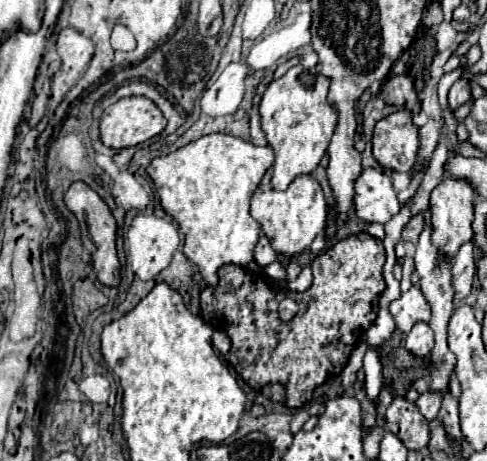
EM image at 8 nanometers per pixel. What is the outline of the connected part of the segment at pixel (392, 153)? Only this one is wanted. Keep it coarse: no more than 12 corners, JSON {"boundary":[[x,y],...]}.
{"boundary":[[407,109],[375,125],[373,155],[383,169],[411,173],[419,127]]}

